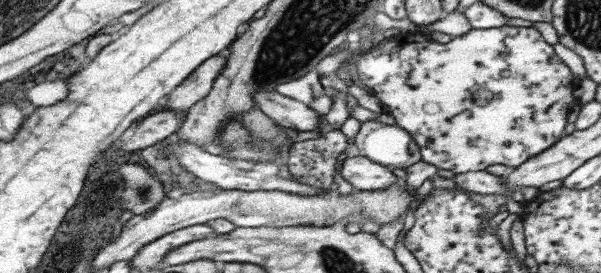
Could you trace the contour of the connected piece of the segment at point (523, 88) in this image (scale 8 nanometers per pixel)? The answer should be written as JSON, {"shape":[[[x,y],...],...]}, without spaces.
{"shape":[[[504,25],[488,29],[470,28],[464,35],[452,38],[447,43],[437,43],[423,33],[398,33],[392,38],[379,42],[367,52],[361,53],[356,60],[356,75],[365,85],[365,89],[380,102],[382,113],[392,115],[395,125],[406,131],[419,149],[421,161],[434,165],[437,170],[448,170],[454,174],[465,171],[482,171],[490,165],[506,165],[520,167],[526,159],[539,155],[564,137],[568,112],[576,105],[573,89],[578,87],[580,80],[572,76],[568,67],[554,54],[552,46],[546,43],[539,31],[532,27],[514,27]]]}

